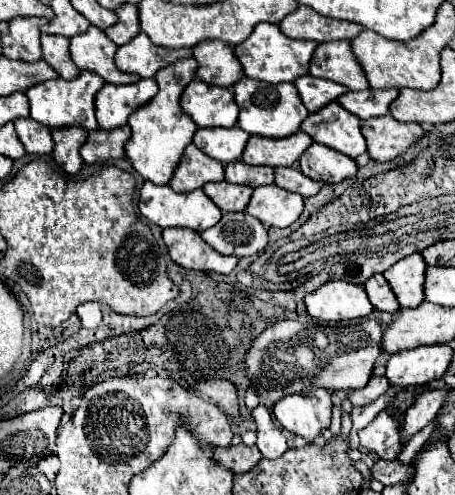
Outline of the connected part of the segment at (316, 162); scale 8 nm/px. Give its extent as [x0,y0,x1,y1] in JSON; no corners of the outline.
[300,143,358,183]

